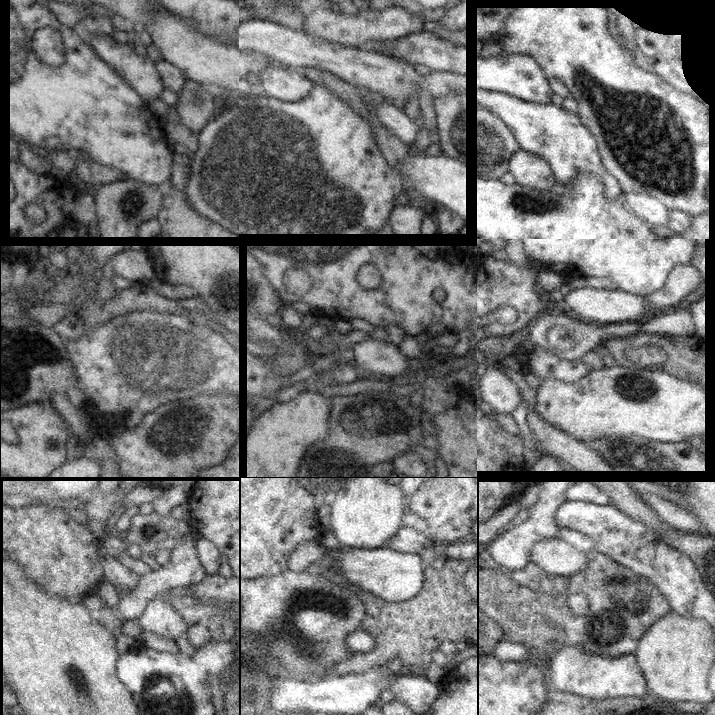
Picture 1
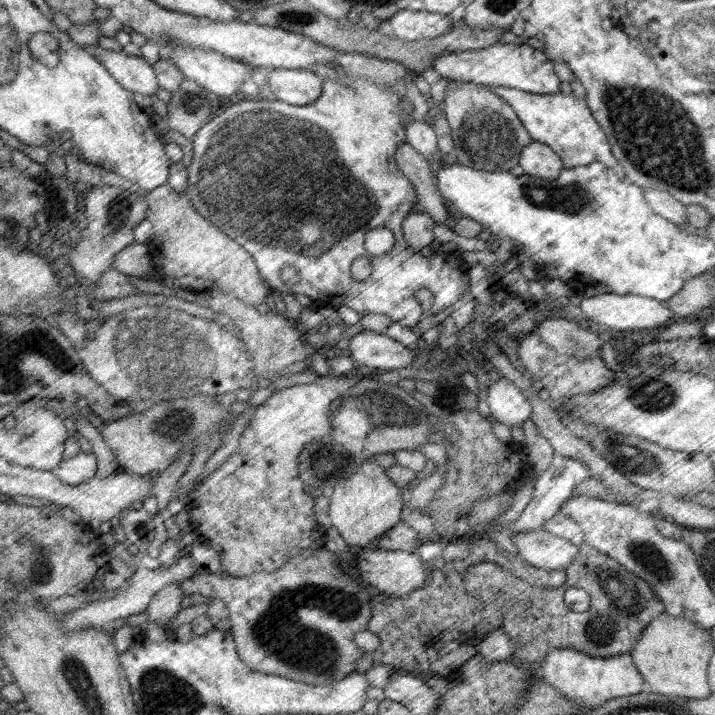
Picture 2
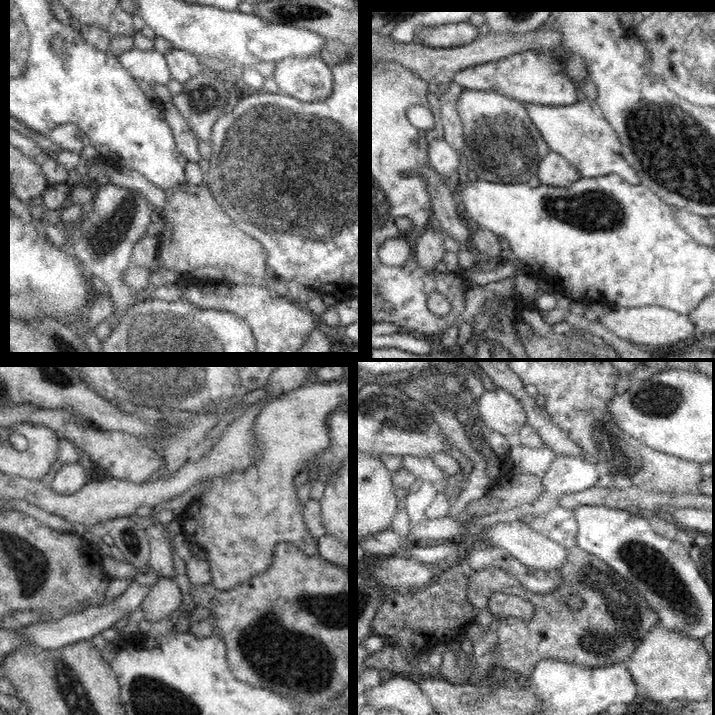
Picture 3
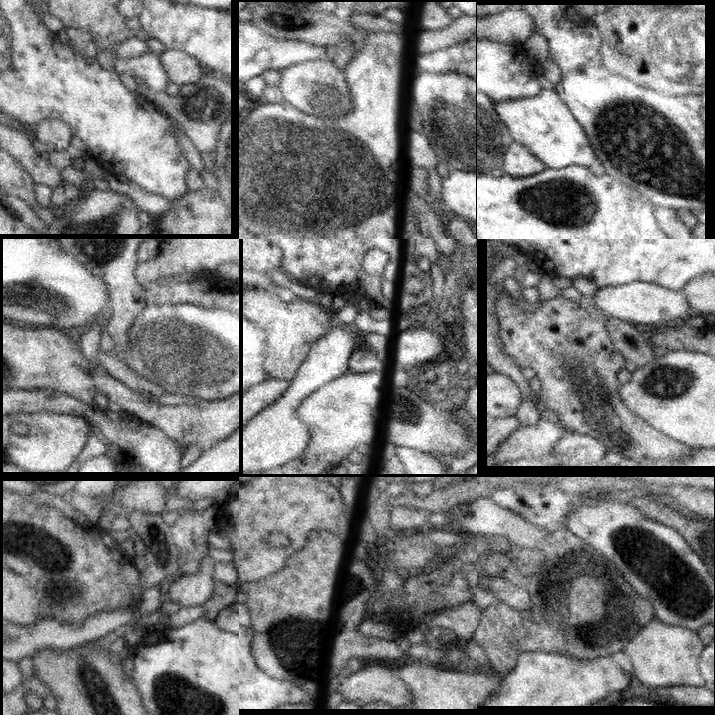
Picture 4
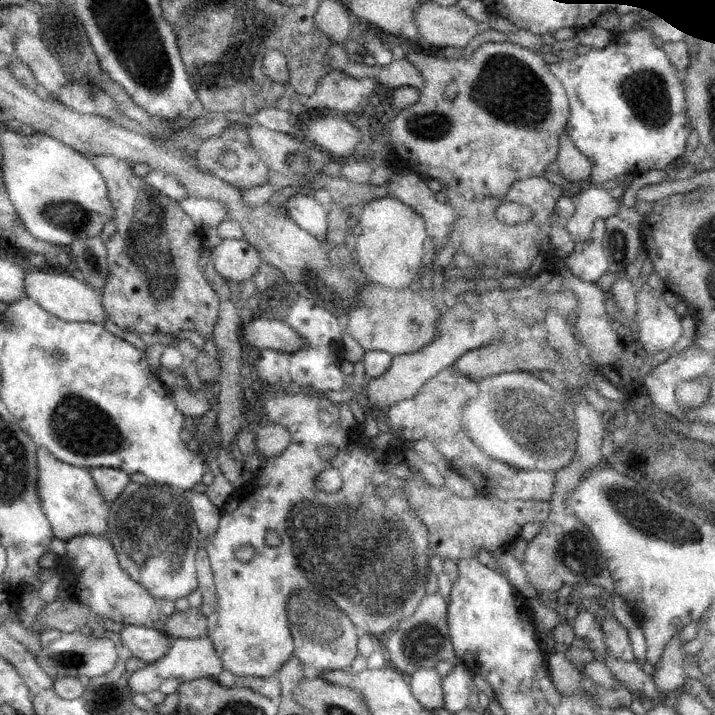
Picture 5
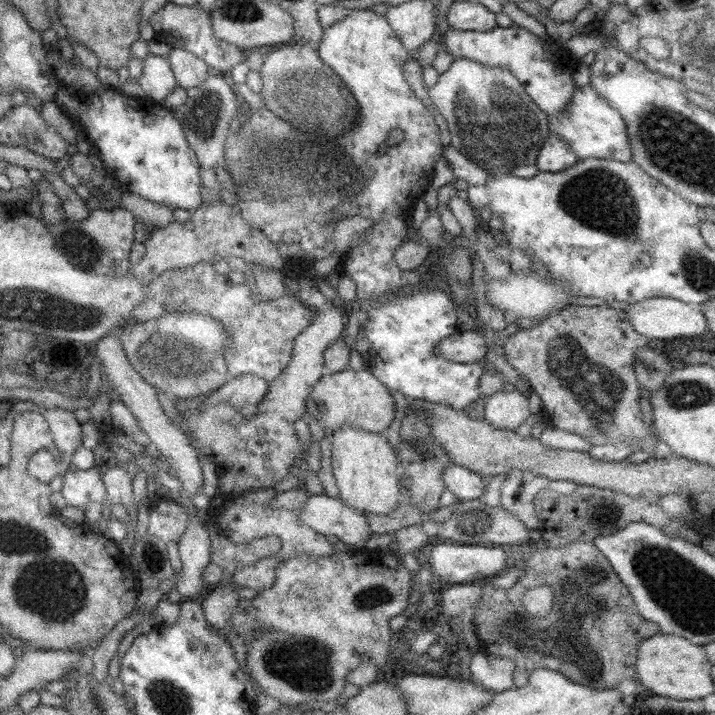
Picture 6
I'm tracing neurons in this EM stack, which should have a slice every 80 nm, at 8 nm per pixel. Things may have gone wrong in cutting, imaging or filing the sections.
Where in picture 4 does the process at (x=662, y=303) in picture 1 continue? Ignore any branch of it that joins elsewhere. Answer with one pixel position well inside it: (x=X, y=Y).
(x=707, y=293)

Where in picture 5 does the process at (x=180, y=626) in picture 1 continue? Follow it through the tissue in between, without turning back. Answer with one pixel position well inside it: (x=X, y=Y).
(x=596, y=202)

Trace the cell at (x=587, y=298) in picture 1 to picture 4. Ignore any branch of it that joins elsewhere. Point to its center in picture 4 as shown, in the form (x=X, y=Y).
(x=638, y=303)

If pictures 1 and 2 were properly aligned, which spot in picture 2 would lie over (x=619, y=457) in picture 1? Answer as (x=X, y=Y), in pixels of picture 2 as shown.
(x=630, y=464)

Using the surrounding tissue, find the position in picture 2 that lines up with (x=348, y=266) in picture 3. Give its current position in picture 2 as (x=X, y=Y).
(x=338, y=272)

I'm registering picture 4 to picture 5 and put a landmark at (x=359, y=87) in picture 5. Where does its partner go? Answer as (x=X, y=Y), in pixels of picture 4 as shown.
(x=428, y=604)

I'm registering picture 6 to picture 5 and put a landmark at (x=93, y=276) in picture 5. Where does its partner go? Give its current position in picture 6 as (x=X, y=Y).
(x=634, y=346)

